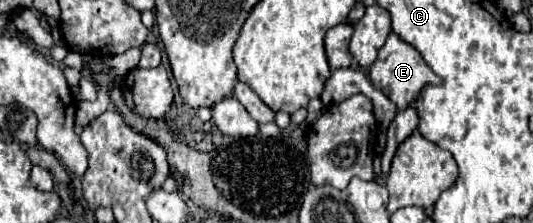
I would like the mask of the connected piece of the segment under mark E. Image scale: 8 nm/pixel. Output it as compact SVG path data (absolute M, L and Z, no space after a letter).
M393 32L389 34L387 42L379 50L377 60L369 66L369 78L377 90L381 90L385 96L389 96L397 104L399 110L407 108L427 84L441 84L439 78L433 74L433 70L425 64L421 54L411 44L405 44L405 40L401 40Z

